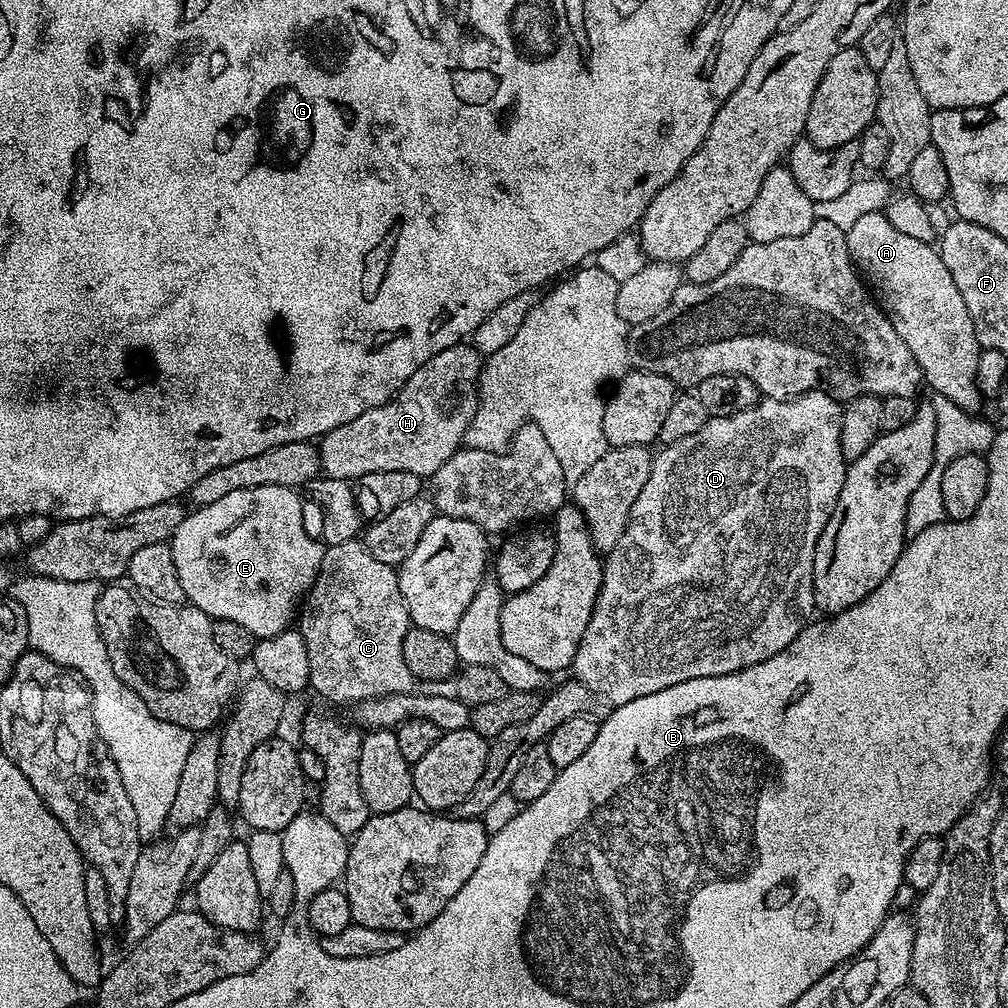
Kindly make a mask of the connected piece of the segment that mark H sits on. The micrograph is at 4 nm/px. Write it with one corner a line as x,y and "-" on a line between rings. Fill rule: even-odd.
468,342
450,346
426,361
419,375
424,376
428,385
420,381
419,375
414,375
382,406
366,410
354,422
338,426
322,437
318,447
323,475
349,482
386,470
406,470
406,474
418,474
421,478
435,476
464,444
464,435
478,403
478,392
473,387
477,368
478,353

